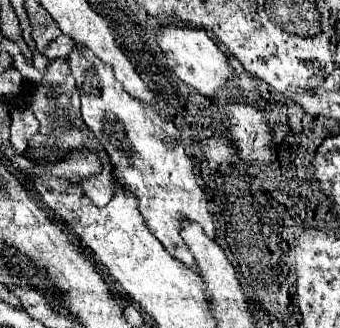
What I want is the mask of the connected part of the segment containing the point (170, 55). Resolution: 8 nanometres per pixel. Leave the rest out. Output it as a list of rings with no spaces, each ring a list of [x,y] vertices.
[[[167,26],[159,36],[159,48],[163,50],[167,64],[173,68],[175,76],[207,98],[217,98],[217,88],[225,86],[227,80],[233,76],[229,58],[223,52],[219,52],[219,48],[207,36],[205,30]]]

